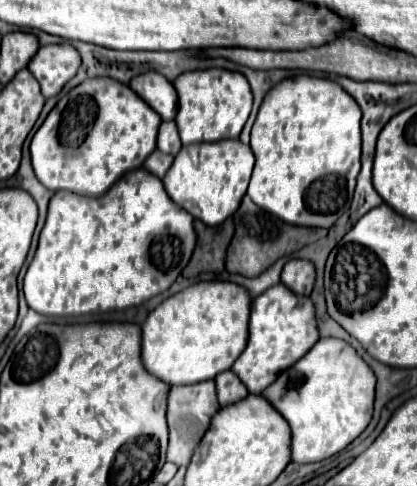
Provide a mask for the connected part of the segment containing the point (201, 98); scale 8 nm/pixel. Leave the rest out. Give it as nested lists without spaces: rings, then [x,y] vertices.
[[[207,68],[183,72],[173,82],[179,94],[179,110],[175,122],[179,126],[181,142],[217,142],[223,138],[239,138],[253,104],[253,94],[247,78],[241,72],[225,68]]]

